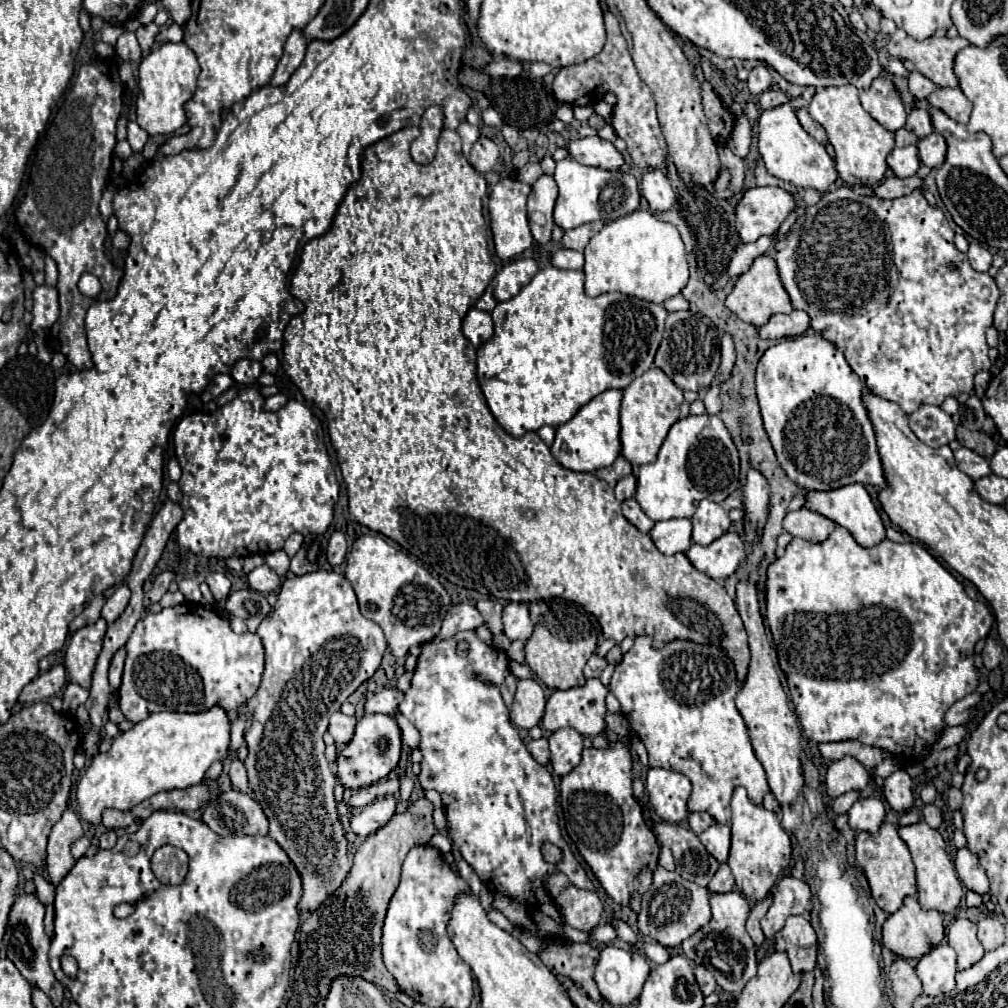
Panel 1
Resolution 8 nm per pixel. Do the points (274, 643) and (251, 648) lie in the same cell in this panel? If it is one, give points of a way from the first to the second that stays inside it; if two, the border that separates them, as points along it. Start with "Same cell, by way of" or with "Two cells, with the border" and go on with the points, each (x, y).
Two cells, with the border (254, 697), (257, 694), (257, 691), (259, 690), (262, 681), (262, 676), (264, 673), (264, 664), (266, 659), (263, 642), (256, 633)

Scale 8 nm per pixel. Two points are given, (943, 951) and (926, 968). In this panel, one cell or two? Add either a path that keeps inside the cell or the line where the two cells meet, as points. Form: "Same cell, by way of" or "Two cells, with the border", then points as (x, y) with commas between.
Same cell, by way of (937, 960)

